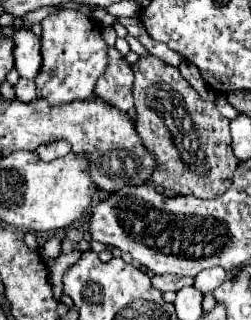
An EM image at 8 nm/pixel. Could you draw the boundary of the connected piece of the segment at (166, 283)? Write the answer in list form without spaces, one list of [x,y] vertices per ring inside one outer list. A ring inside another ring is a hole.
[[[154,275],[152,287],[158,291],[178,291],[186,285],[194,285],[192,277],[178,277],[178,275]]]

